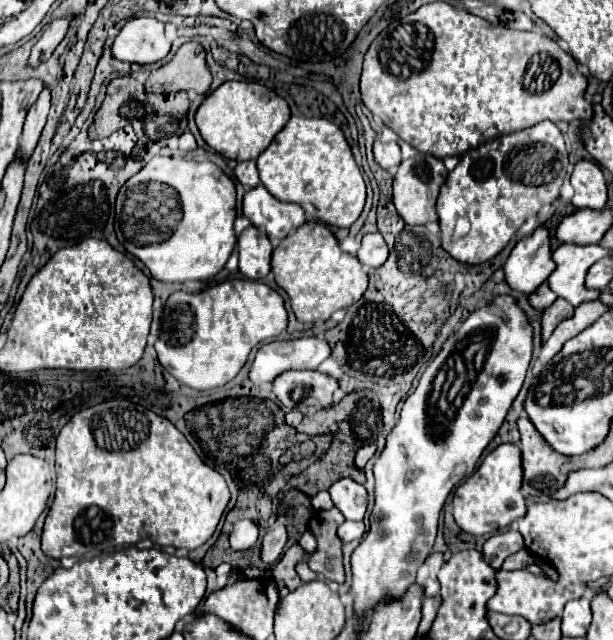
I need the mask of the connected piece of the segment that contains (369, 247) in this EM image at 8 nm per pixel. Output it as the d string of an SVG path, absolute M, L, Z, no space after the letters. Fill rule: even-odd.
M380 233L364 235L356 257L364 267L380 267L388 257L388 247L386 247L386 241L382 239L382 235Z

